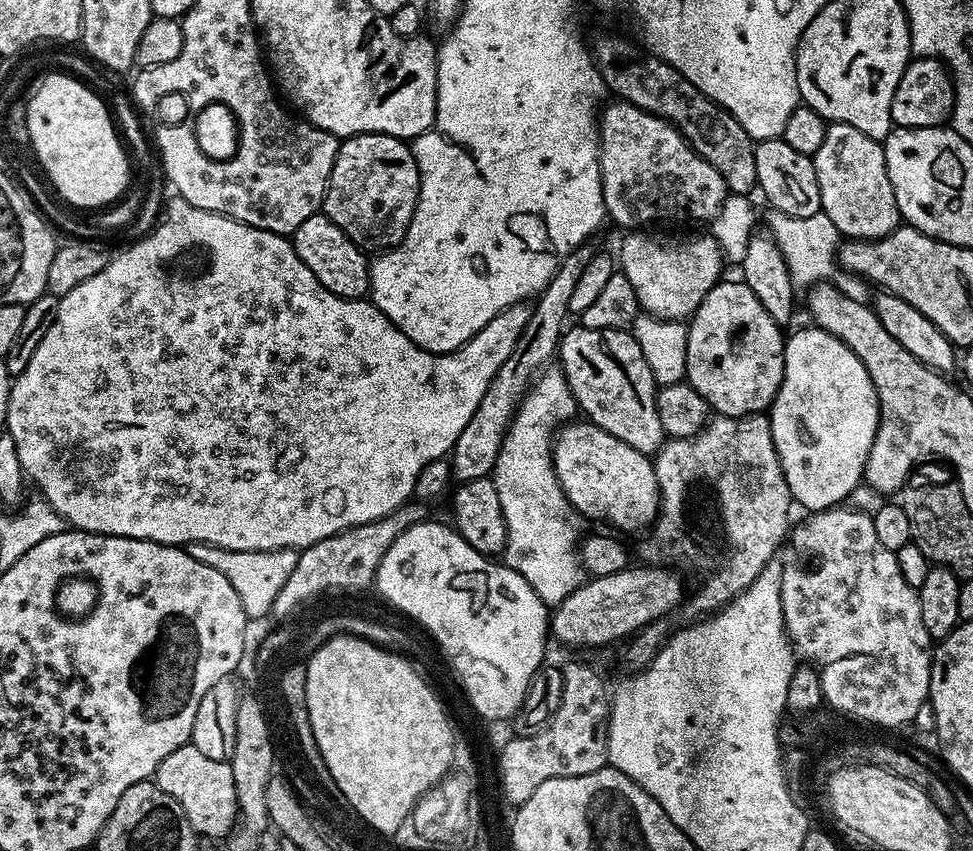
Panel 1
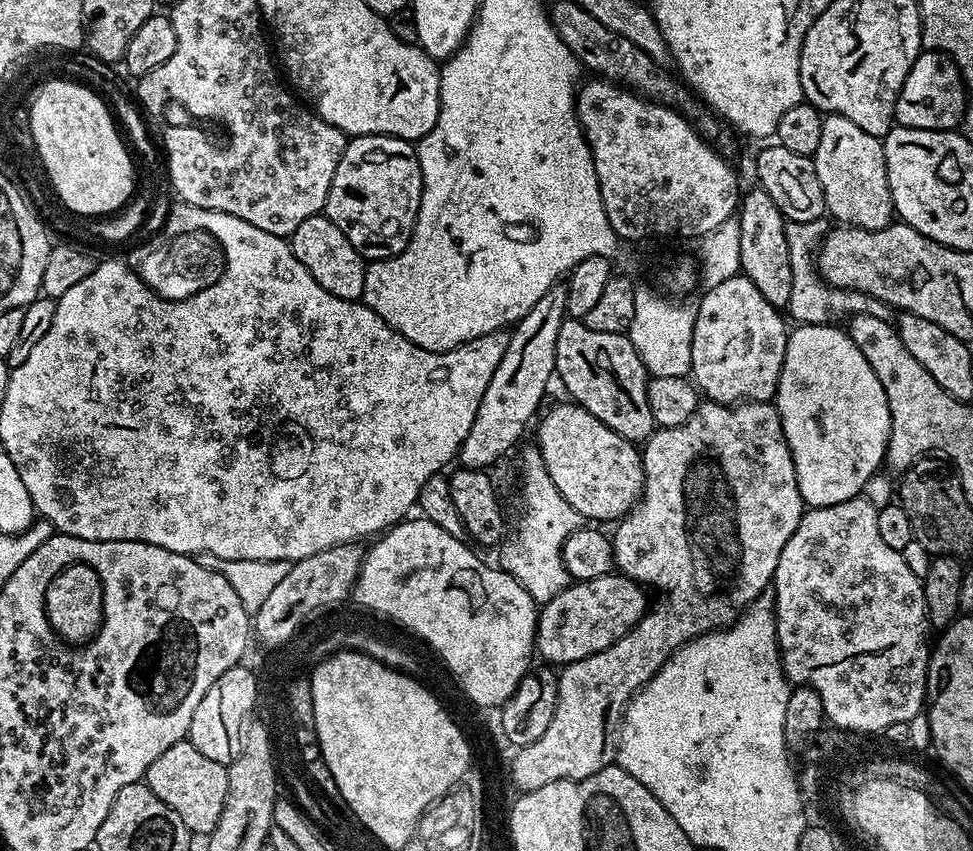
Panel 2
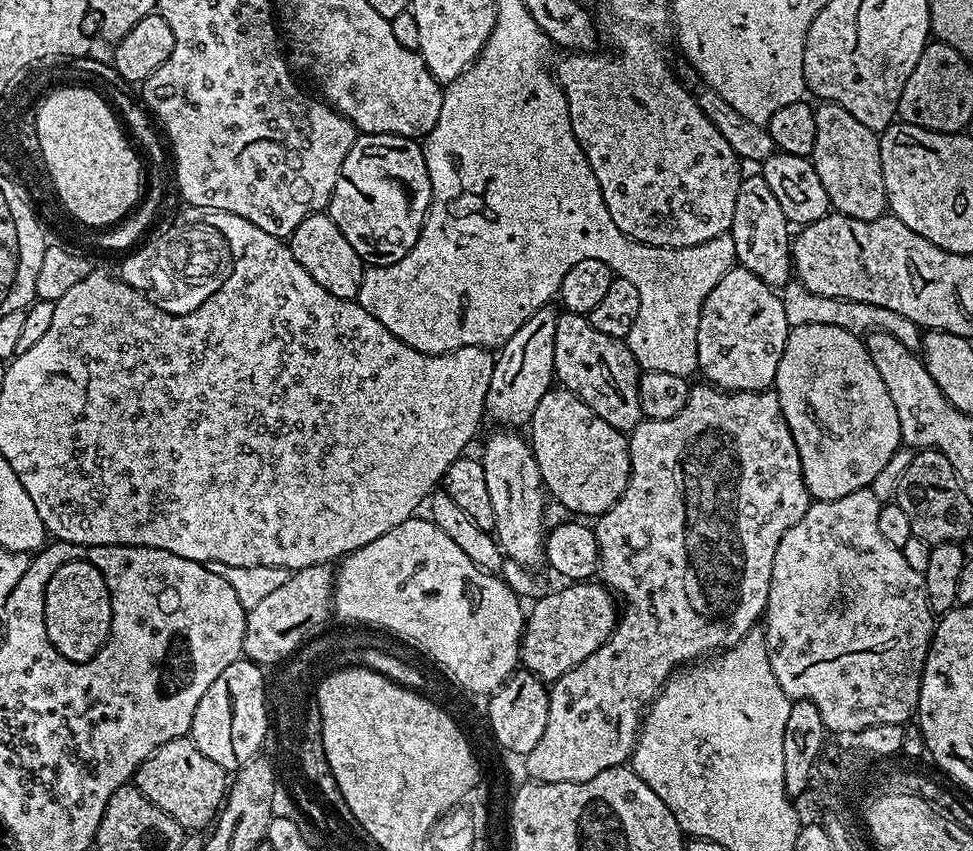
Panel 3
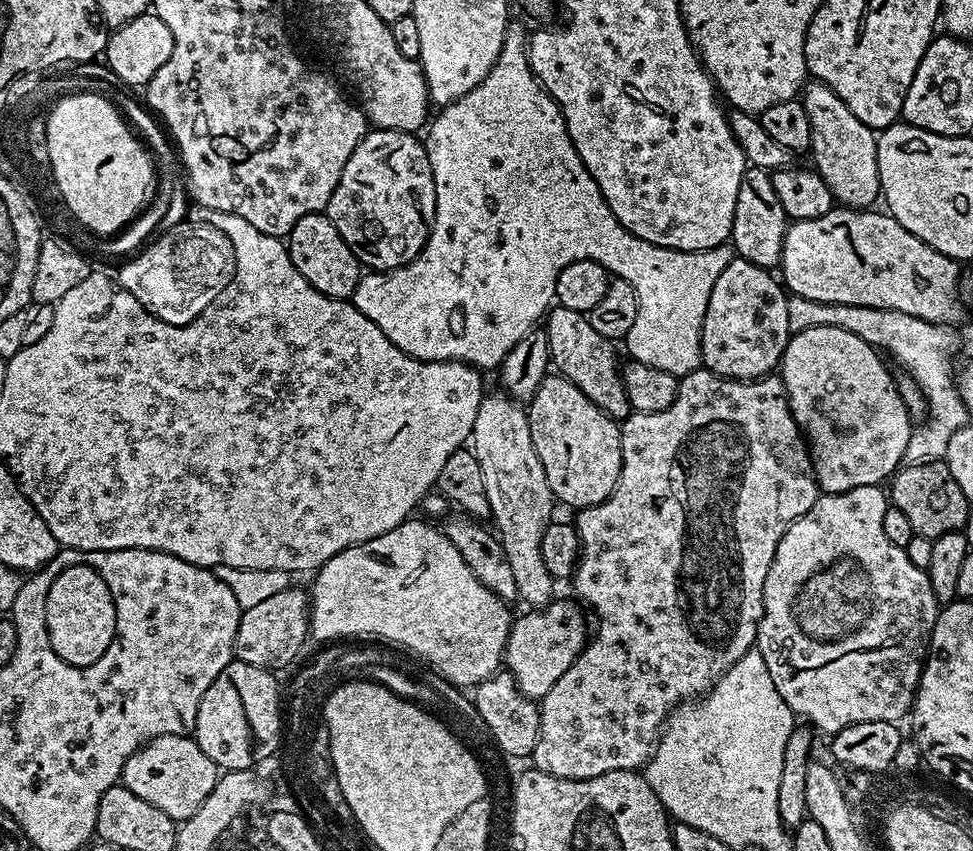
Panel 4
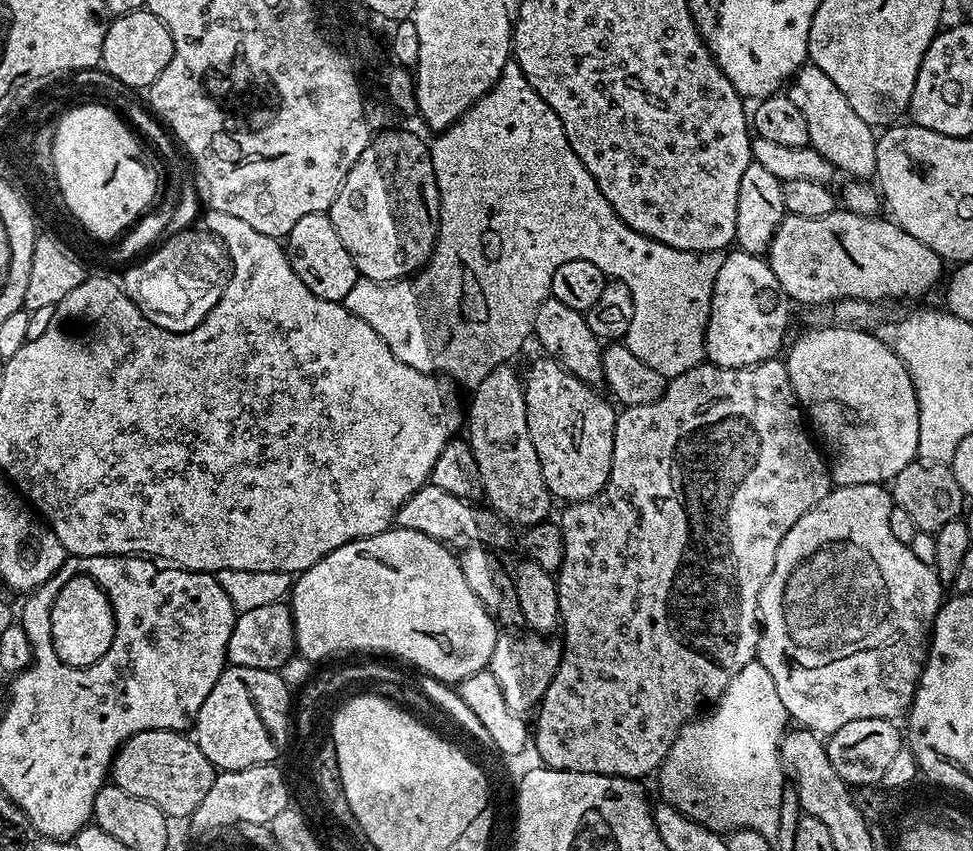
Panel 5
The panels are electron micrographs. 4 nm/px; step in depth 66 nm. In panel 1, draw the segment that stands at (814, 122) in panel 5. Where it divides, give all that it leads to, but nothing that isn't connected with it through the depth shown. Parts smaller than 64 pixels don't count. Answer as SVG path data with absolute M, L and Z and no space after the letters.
M829 123L826 138L814 157L820 206L849 240L877 240L901 227L902 217L886 170L884 145L849 124Z

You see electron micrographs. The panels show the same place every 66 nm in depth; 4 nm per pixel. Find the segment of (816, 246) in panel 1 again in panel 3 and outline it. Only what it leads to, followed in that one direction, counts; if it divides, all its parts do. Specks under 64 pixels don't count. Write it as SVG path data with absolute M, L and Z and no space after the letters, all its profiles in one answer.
M790 282L782 290L781 300L789 327L797 328L802 325L838 326L847 332L857 334L867 333L869 330L885 332L898 338L907 348L915 349L922 340L922 330L910 318L902 318L902 314L894 314L894 310L886 310L882 306L870 306L866 302L853 300L835 300L819 296L806 290L799 282Z

